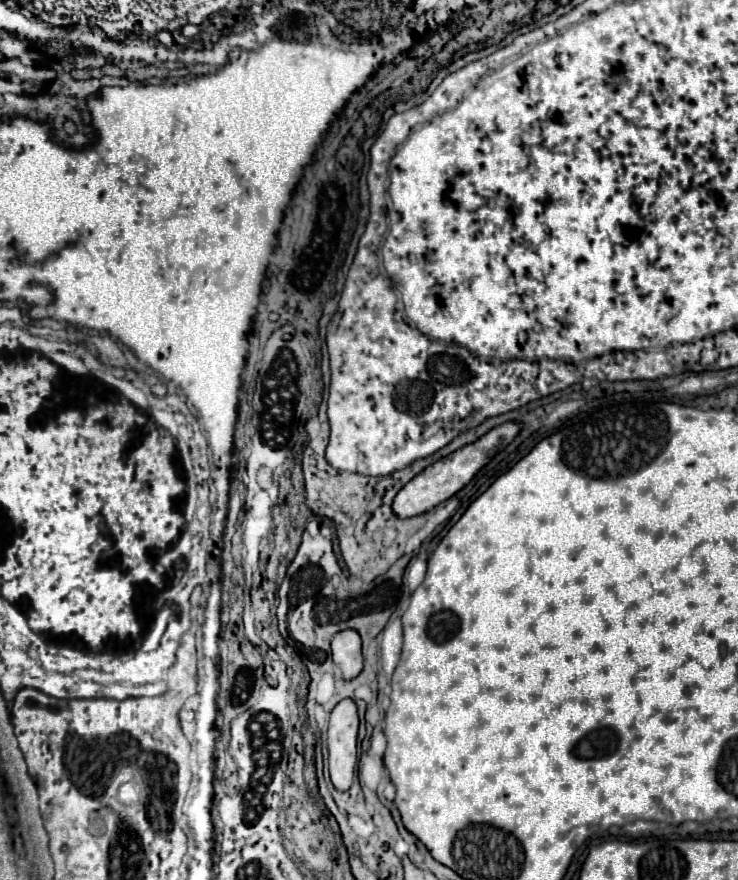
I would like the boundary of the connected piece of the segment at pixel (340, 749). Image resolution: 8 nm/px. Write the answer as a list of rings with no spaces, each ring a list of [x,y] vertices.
[[[352,698],[340,700],[330,714],[328,750],[330,750],[330,778],[336,790],[348,790],[354,782],[358,764],[358,706]]]

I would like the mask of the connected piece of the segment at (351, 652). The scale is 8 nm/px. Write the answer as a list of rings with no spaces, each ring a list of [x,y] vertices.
[[[342,630],[332,640],[334,664],[342,670],[346,680],[352,680],[362,670],[362,640],[356,630]]]

